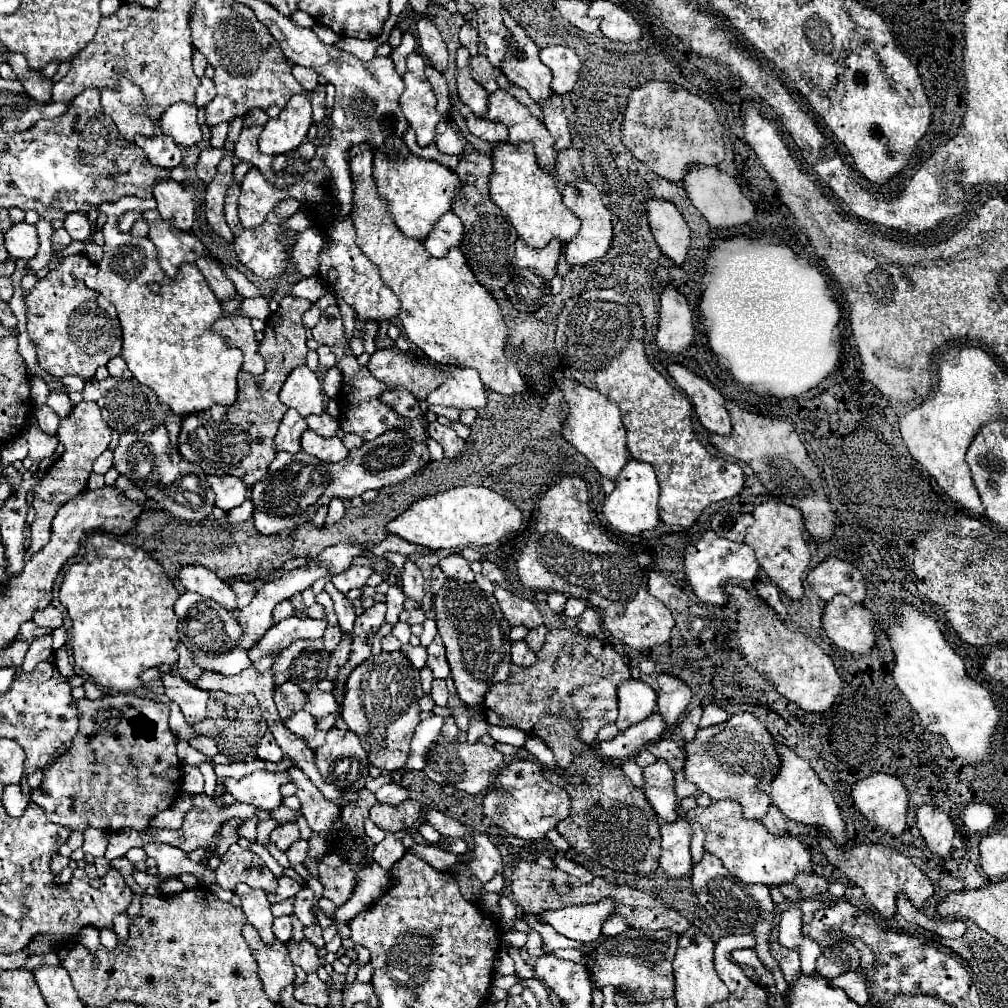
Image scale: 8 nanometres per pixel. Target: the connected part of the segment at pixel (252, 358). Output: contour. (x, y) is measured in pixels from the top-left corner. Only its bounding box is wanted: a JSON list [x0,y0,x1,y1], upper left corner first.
[212,292,264,376]

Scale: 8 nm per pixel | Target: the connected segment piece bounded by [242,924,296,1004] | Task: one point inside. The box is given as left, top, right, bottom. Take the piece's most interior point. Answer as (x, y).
(276, 969)

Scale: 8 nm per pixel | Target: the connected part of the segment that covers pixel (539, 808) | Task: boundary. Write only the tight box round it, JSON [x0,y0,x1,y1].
[484,762,570,840]

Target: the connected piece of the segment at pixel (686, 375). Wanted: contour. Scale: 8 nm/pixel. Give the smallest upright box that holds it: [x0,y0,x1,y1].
[668,364,732,436]

